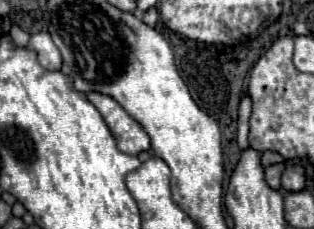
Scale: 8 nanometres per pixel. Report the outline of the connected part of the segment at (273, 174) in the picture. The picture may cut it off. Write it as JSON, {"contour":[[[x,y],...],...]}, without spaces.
{"contour":[[[274,164],[274,166],[268,166],[266,170],[264,170],[264,178],[266,178],[266,182],[268,182],[268,186],[270,188],[278,188],[278,184],[280,184],[280,174],[282,174],[282,168],[284,168],[284,164]]]}

